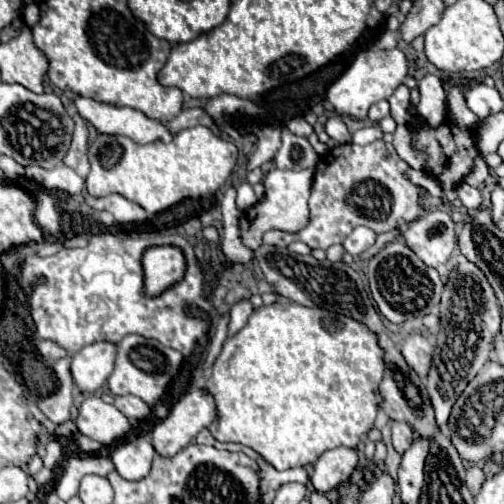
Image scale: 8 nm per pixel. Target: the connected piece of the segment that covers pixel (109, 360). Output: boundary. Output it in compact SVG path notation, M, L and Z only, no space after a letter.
M104 340L98 344L88 344L72 356L72 376L84 394L96 392L104 386L114 370L114 352L116 344Z

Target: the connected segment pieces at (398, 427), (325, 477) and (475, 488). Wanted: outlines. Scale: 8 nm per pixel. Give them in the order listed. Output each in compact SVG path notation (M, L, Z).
M394 422L392 424L392 444L394 444L394 450L398 454L404 454L406 448L410 448L412 442L414 442L414 432L410 430L410 426L406 422Z
M334 448L324 452L310 476L310 482L318 494L328 494L330 490L338 488L346 482L358 464L358 454L352 448Z
M472 466L472 468L466 472L466 486L468 486L468 490L472 492L472 496L476 496L476 494L480 492L484 480L486 480L486 476L484 476L484 472L482 472L478 466Z

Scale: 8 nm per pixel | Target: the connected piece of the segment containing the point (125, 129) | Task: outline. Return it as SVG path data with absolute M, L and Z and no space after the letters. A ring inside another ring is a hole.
M78 96L74 104L78 108L78 114L86 118L90 124L94 124L98 132L128 136L130 140L140 144L148 144L158 138L164 142L170 142L174 138L164 124L160 124L158 120L150 120L148 116L132 108L108 106L82 96Z

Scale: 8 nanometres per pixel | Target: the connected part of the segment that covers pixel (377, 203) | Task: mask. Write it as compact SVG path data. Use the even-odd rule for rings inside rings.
M374 140L366 146L356 144L340 144L332 150L328 150L324 156L320 156L314 172L314 184L312 184L312 196L310 196L310 222L300 232L282 232L282 230L270 230L264 236L264 244L268 246L288 246L294 240L300 240L308 244L310 248L330 248L332 244L340 244L356 226L368 226L376 234L388 232L392 228L400 228L412 220L416 220L422 214L422 208L418 204L418 192L420 188L410 184L404 176L404 170L408 164L396 154L394 146L384 140Z

